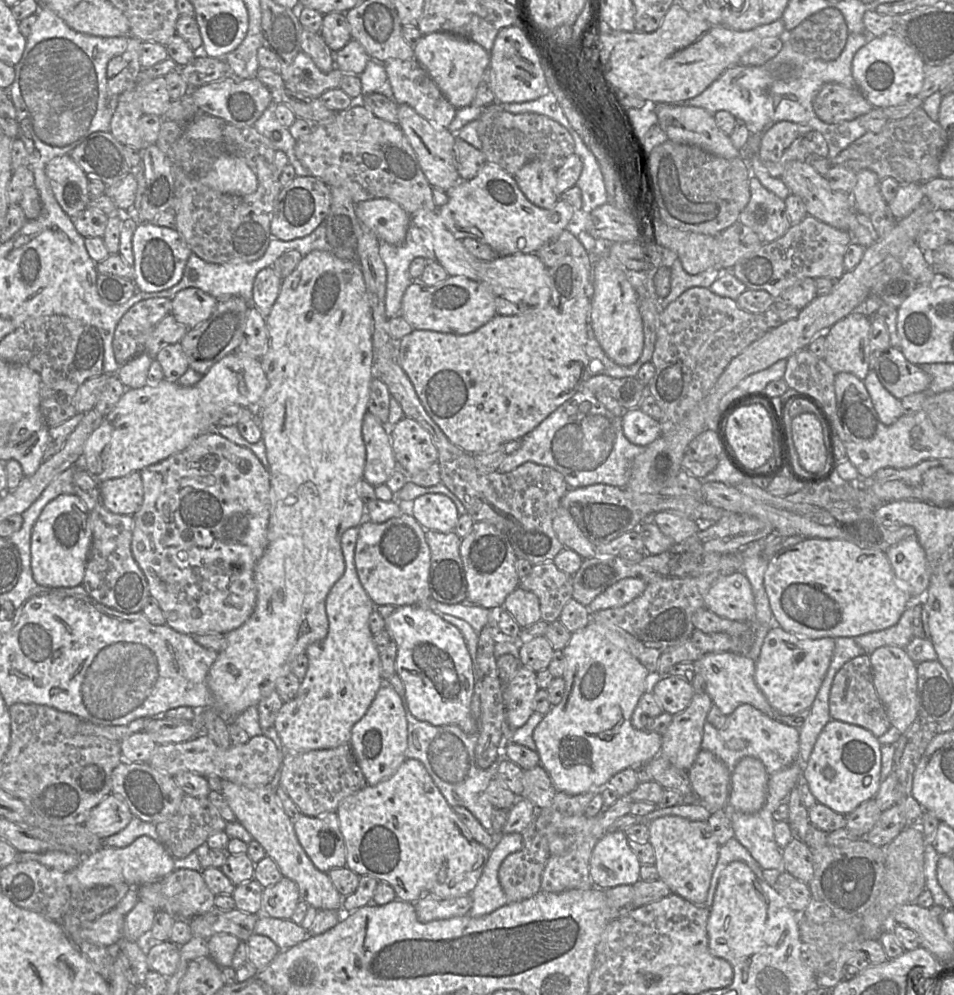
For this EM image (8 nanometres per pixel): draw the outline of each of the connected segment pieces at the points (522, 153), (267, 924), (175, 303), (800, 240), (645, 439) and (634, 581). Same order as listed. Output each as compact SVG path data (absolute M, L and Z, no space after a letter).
M499 102L484 108L479 118L478 135L486 161L499 165L511 175L531 160L545 161L558 169L575 153L573 137L560 123L536 113L508 112Z
M259 915L253 933L267 936L278 946L280 951L287 950L308 937L308 930L291 919L279 919Z
M186 288L172 298L170 314L191 329L210 317L218 301L198 288Z
M811 215L792 225L788 231L773 242L763 243L755 252L740 259L732 273L748 289L764 290L774 298L804 278L829 277L839 279L845 272L844 255L853 236L849 231L826 224Z
M640 408L628 409L621 421L624 435L635 445L647 447L662 435L659 421Z
M636 577L620 579L596 596L587 607L593 613L598 610L624 606L641 595L647 584L647 581Z

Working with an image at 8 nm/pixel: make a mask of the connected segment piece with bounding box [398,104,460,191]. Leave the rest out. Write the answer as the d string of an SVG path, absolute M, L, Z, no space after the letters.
M407 104L398 106L398 125L412 146L419 165L432 188L447 191L460 181L455 163L454 144L457 137L454 133L437 127Z

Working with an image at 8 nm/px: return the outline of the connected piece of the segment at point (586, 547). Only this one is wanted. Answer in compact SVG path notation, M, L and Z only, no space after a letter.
M560 505L553 518L553 529L565 548L574 550L583 559L592 558L598 552L580 530L568 509Z

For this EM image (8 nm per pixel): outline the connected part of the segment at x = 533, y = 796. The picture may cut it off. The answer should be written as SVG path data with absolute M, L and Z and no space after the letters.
M540 764L524 771L522 796L530 800L537 810L551 806L557 792L550 776Z

